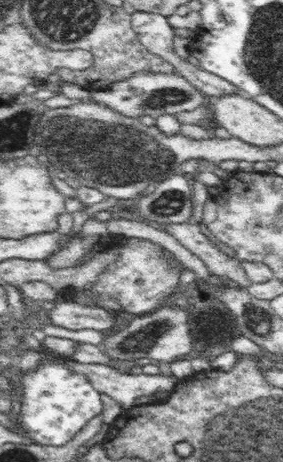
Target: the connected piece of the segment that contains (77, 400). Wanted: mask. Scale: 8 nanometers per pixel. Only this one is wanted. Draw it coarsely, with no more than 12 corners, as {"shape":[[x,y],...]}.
{"shape":[[49,352],[20,370],[36,445],[66,445],[102,412],[100,393]]}

